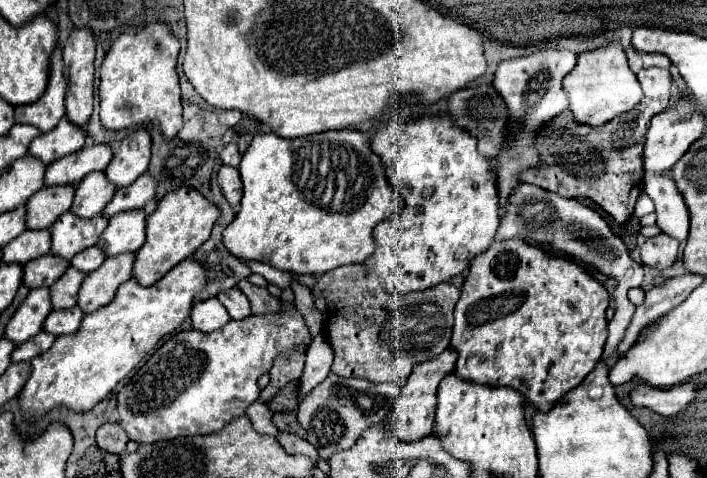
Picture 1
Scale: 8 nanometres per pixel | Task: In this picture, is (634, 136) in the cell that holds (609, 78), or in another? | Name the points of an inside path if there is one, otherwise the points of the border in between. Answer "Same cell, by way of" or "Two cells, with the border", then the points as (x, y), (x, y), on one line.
Two cells, with the border (600, 127), (615, 119), (616, 116), (632, 111), (632, 108), (635, 108), (640, 103), (643, 92), (637, 75)

